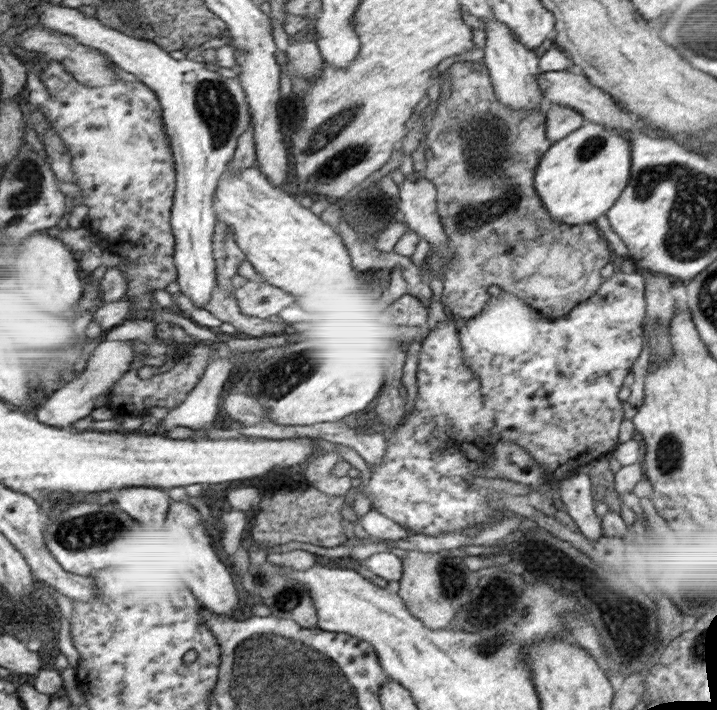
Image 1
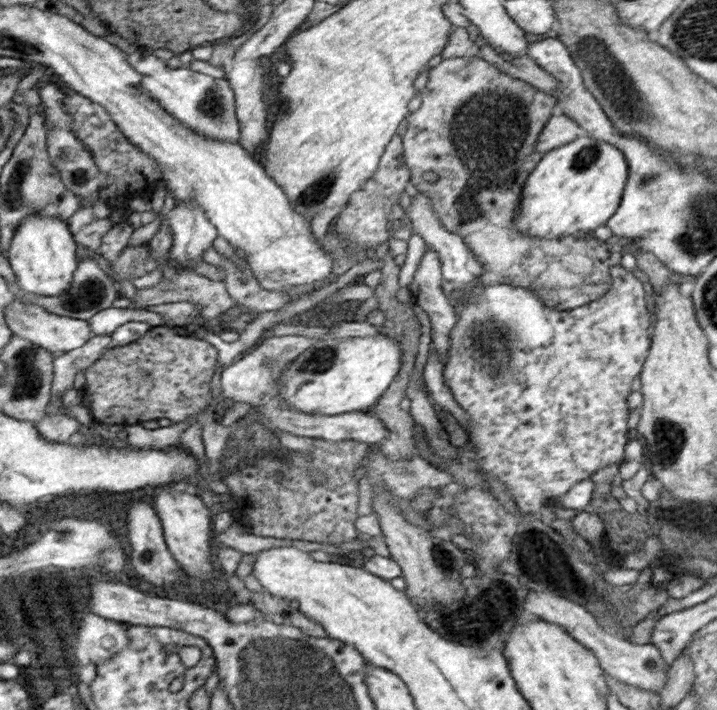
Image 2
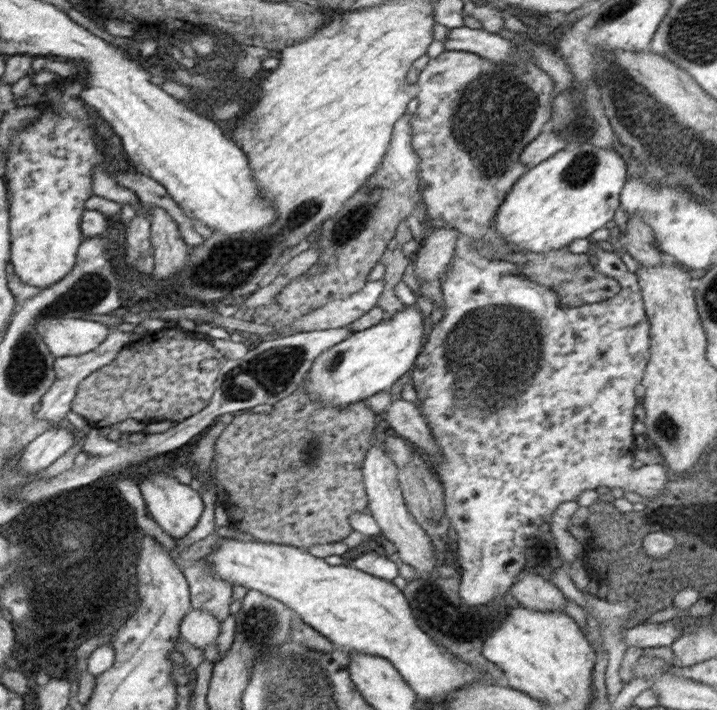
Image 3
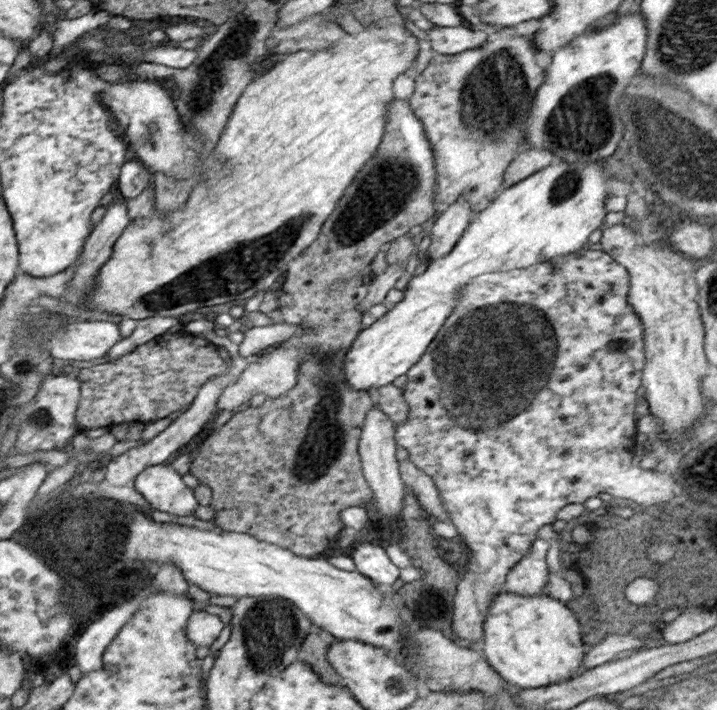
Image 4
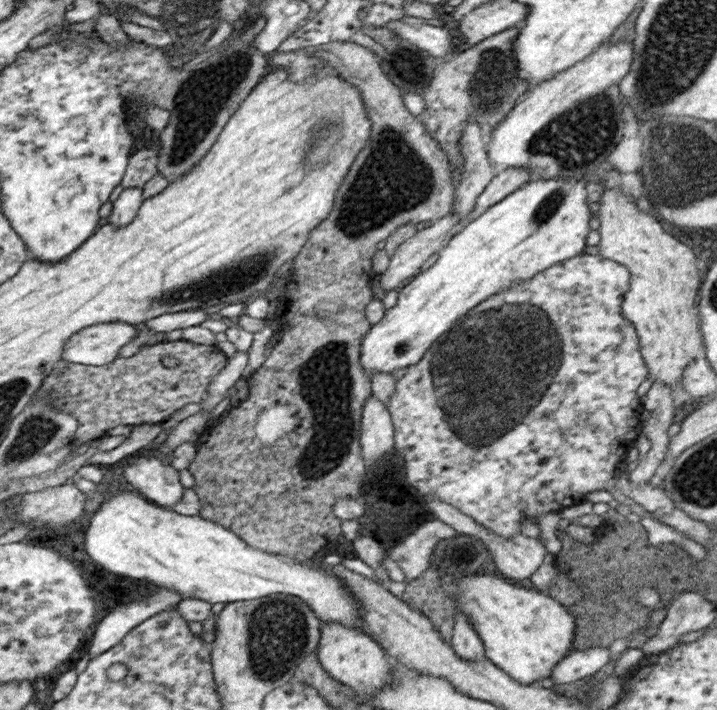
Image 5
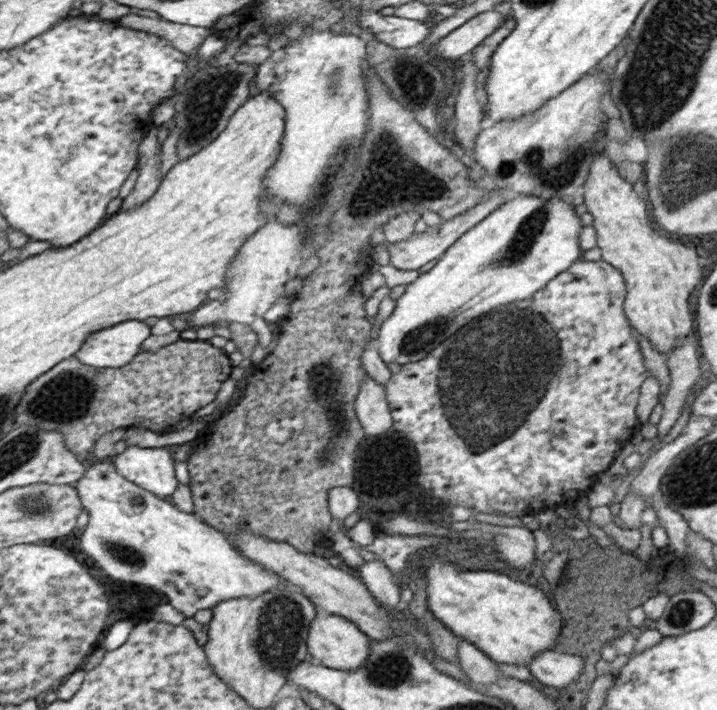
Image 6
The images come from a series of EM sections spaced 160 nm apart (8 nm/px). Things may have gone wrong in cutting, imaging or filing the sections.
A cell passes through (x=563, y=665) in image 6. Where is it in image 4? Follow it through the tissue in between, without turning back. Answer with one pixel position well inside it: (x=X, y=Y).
(x=601, y=654)

